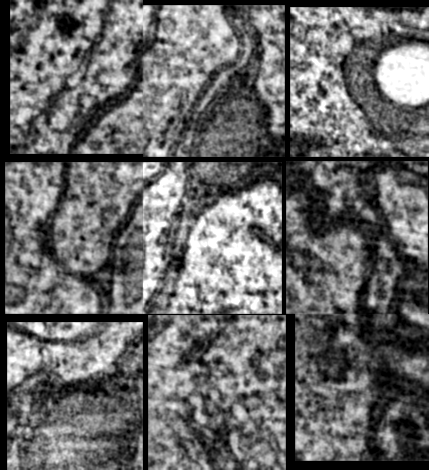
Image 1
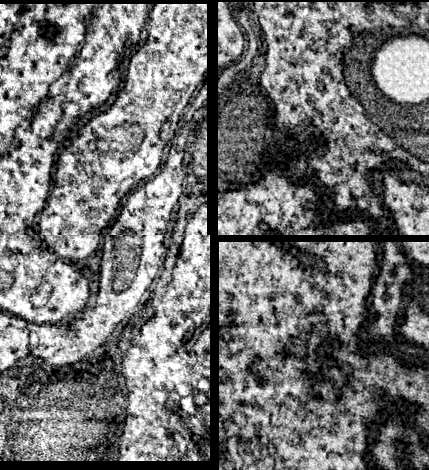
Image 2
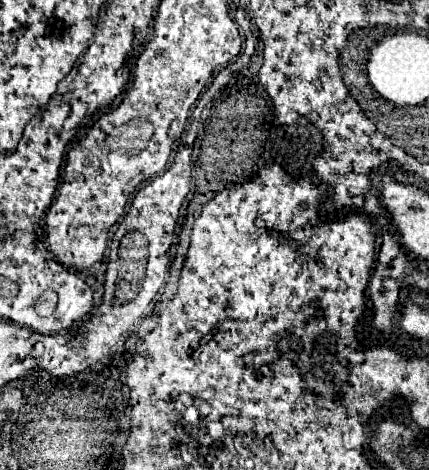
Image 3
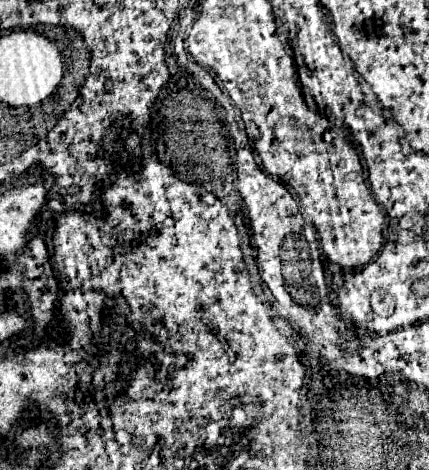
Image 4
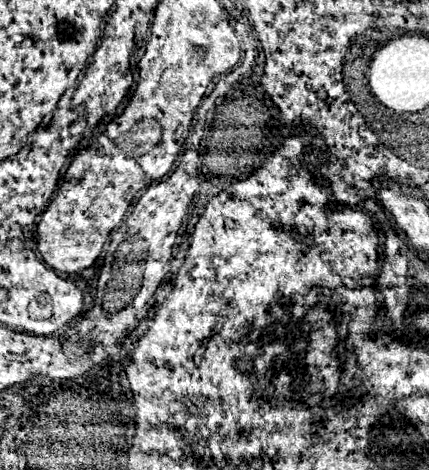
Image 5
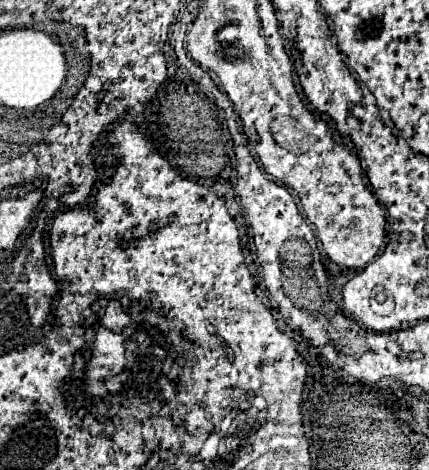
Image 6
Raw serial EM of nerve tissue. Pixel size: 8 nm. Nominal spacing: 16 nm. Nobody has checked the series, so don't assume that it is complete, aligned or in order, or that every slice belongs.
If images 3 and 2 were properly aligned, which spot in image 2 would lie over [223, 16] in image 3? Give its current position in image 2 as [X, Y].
[226, 17]

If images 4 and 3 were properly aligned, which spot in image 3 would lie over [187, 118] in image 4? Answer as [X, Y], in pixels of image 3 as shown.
[241, 118]

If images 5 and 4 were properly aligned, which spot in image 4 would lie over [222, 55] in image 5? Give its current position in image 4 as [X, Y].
[205, 48]

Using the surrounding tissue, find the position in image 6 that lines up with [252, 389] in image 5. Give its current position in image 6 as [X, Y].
[173, 383]

